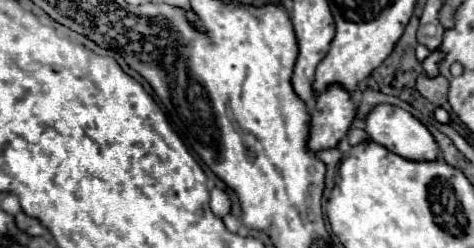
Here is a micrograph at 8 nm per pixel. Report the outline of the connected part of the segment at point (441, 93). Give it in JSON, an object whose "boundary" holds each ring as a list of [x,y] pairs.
{"boundary":[[[425,72],[417,78],[417,90],[421,96],[425,96],[433,106],[441,106],[451,114],[451,106],[447,102],[447,78],[435,76],[429,78]]]}

